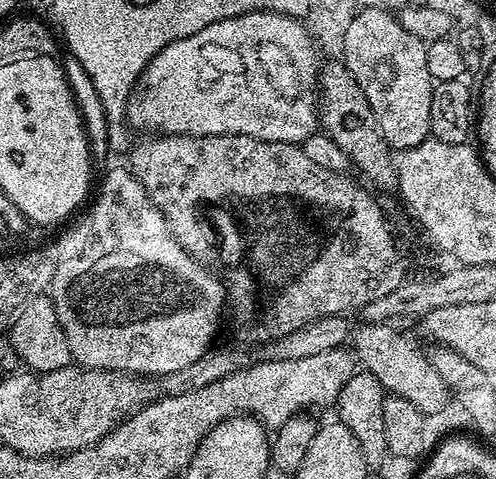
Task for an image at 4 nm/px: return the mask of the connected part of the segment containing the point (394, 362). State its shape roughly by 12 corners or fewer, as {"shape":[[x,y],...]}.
{"shape":[[360,323],[358,363],[390,395],[437,415],[449,391],[390,323]]}

